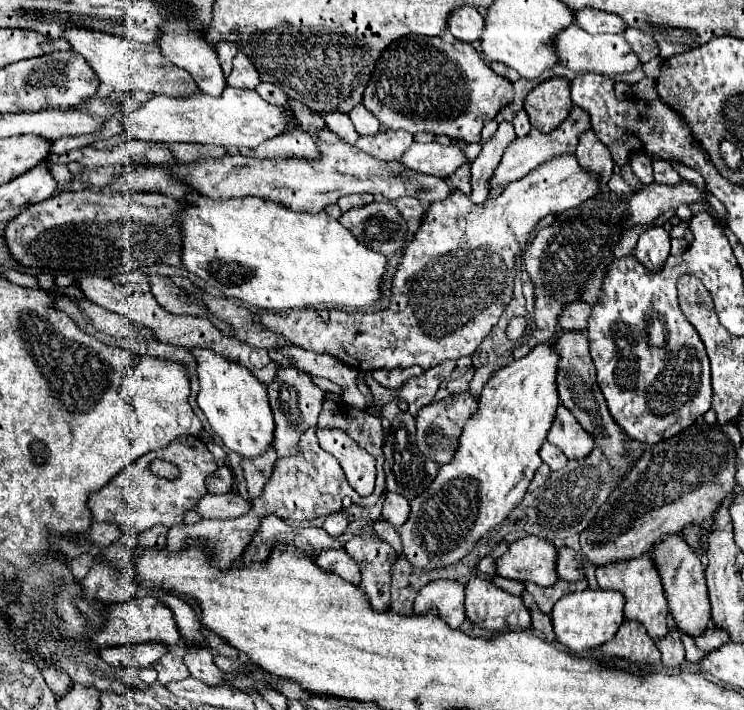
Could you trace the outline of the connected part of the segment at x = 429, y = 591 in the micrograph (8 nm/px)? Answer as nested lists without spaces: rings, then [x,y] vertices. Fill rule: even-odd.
[[[430,581],[414,599],[414,613],[428,613],[436,609],[438,617],[452,629],[458,629],[464,615],[464,587],[458,581]]]

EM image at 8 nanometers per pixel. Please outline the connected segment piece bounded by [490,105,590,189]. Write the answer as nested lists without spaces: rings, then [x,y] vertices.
[[[572,107],[570,115],[564,119],[564,123],[560,127],[556,127],[554,131],[550,133],[540,133],[538,129],[532,129],[528,135],[524,137],[516,137],[510,147],[504,151],[504,157],[500,161],[500,165],[496,167],[492,179],[490,179],[490,187],[506,187],[508,183],[512,181],[518,181],[522,179],[524,175],[528,175],[532,169],[536,169],[538,165],[554,159],[556,155],[562,155],[562,153],[574,153],[574,147],[578,145],[578,137],[580,133],[588,131],[590,127],[590,115],[586,115],[586,111],[582,111],[580,107]]]

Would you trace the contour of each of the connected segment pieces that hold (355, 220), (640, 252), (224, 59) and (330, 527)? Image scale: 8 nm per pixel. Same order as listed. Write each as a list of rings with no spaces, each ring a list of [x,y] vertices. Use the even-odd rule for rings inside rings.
[[[390,201],[350,209],[338,221],[366,247],[390,257],[406,243],[406,223]]]
[[[650,227],[646,229],[638,245],[634,249],[634,257],[648,269],[648,271],[660,271],[664,261],[670,255],[670,235],[662,227]]]
[[[218,43],[216,51],[218,51],[218,61],[222,65],[222,71],[224,71],[224,75],[228,75],[232,71],[232,61],[238,53],[238,47],[234,43]]]
[[[332,513],[332,515],[326,517],[322,529],[326,533],[330,533],[332,537],[338,537],[338,535],[342,535],[346,531],[346,525],[348,525],[348,519],[346,519],[344,513]]]

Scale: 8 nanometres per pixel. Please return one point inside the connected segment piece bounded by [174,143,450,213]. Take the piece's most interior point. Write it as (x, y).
(302, 185)

